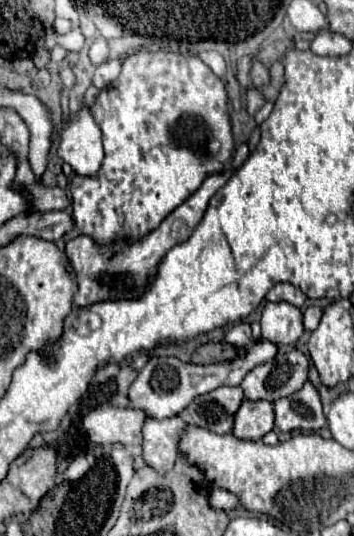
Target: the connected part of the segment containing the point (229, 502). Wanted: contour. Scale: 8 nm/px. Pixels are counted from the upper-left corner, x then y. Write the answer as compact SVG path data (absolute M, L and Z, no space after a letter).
M213 487L213 489L211 489L211 495L209 495L209 503L211 503L211 507L215 507L215 509L231 511L231 509L237 509L237 507L239 507L239 497L233 495L231 491Z

